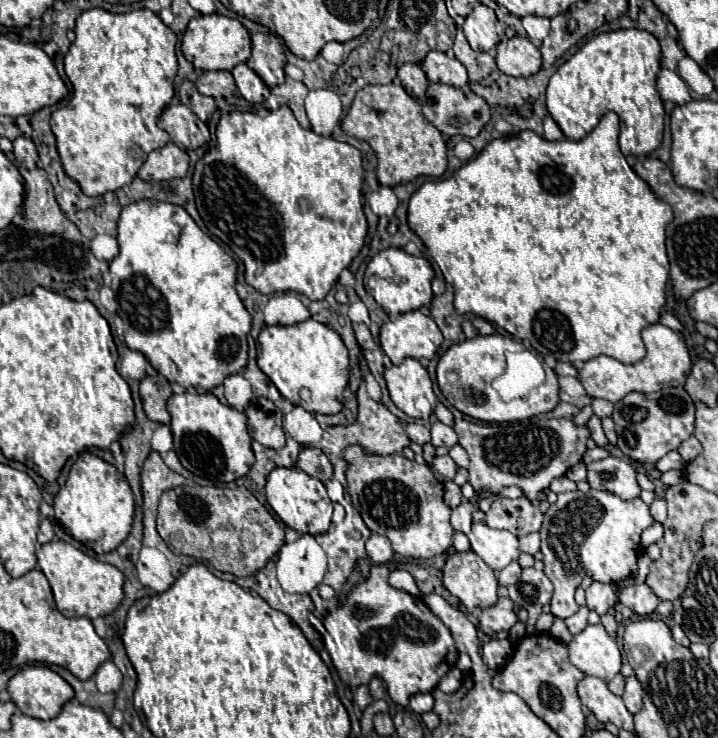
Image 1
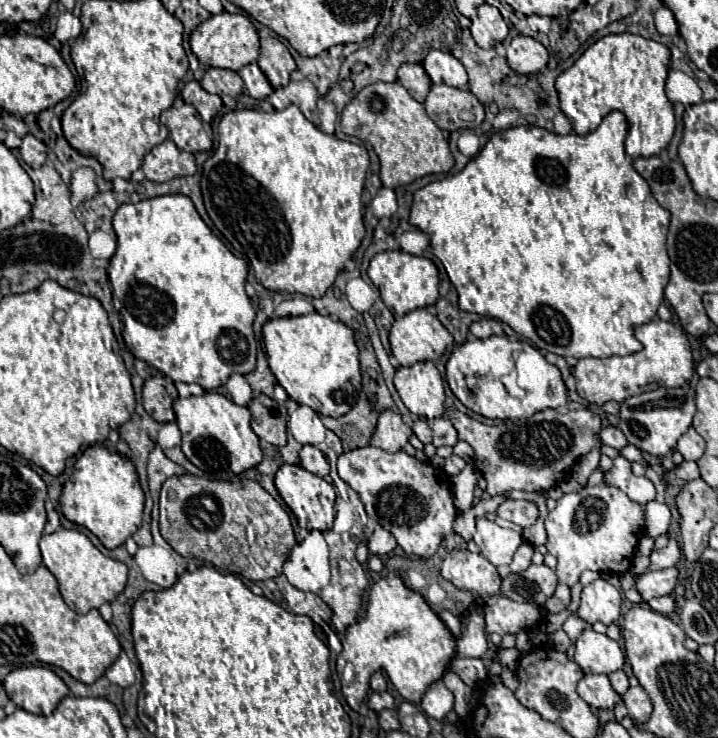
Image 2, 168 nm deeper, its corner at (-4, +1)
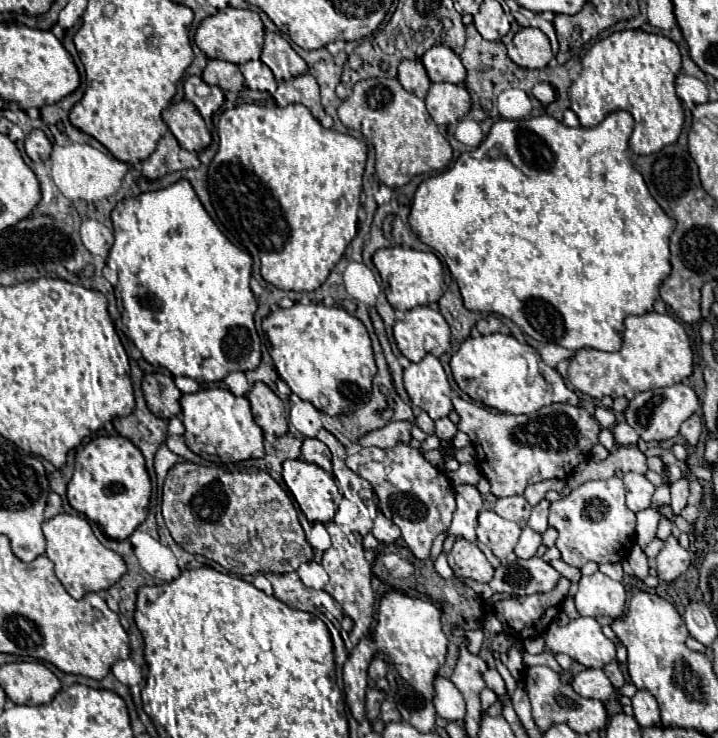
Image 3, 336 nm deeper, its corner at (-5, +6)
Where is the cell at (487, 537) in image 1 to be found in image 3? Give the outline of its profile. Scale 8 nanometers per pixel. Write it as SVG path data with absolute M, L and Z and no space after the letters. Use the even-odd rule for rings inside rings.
M481 511L476 528L477 540L485 543L497 559L505 559L513 553L521 527L515 521L499 517L495 511Z

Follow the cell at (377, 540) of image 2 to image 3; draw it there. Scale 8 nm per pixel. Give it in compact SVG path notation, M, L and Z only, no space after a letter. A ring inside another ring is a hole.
M381 511L375 517L375 525L373 525L373 531L371 533L375 535L375 539L379 543L393 543L401 535L399 527L391 519L387 519Z

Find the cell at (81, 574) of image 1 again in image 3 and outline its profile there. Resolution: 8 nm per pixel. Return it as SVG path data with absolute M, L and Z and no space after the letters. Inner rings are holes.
M59 513L43 523L43 533L47 539L45 555L55 563L57 579L75 599L81 599L89 591L97 593L101 589L109 589L125 573L125 561L121 559L121 555L103 547L93 535L91 525L81 515Z

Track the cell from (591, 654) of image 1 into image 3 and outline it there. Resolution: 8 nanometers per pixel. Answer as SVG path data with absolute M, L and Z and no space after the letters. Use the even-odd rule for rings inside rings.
M579 617L567 625L551 623L541 635L553 653L565 653L585 667L603 667L615 661L615 645L609 641L595 619Z

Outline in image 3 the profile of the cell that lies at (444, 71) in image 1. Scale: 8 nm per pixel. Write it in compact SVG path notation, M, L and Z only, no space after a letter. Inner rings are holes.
M435 45L431 47L423 57L421 57L427 75L433 83L437 81L447 81L447 83L463 83L465 81L465 67L449 47L445 45Z

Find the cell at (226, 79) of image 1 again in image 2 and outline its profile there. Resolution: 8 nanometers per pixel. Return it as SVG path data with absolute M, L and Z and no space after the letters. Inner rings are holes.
M208 68L200 80L202 88L210 94L218 94L218 96L240 96L244 90L244 82L242 78L234 72L234 70L224 70L224 68Z

